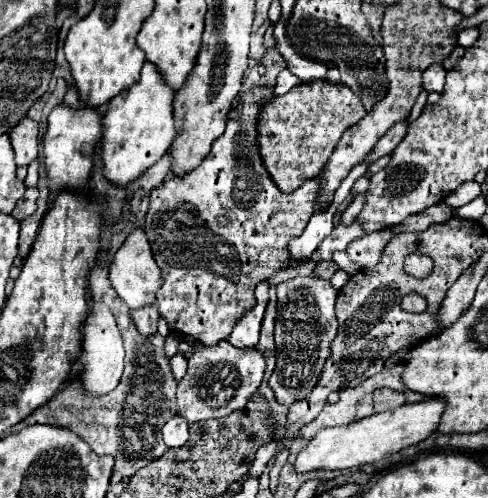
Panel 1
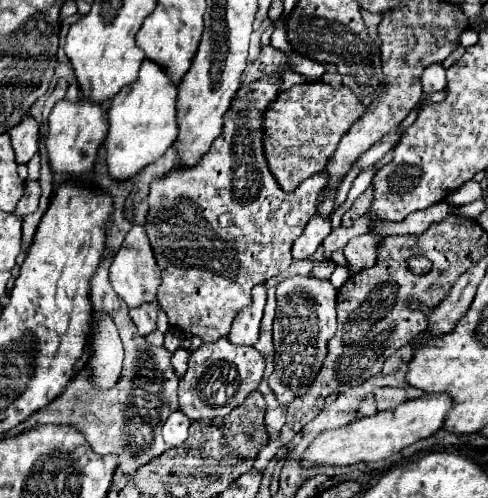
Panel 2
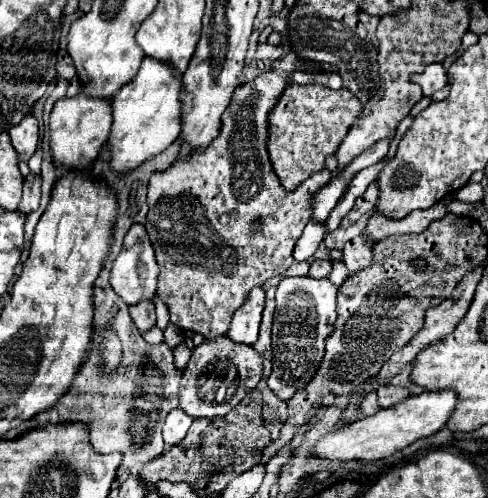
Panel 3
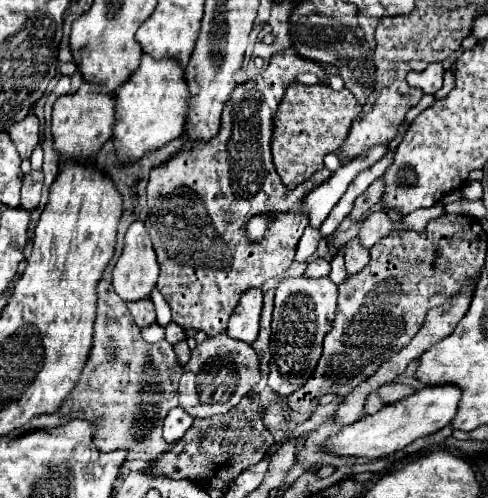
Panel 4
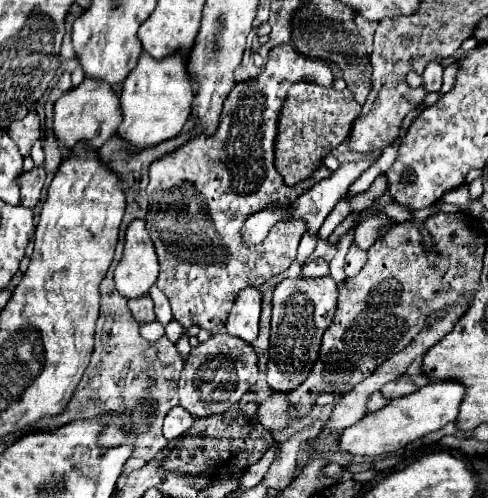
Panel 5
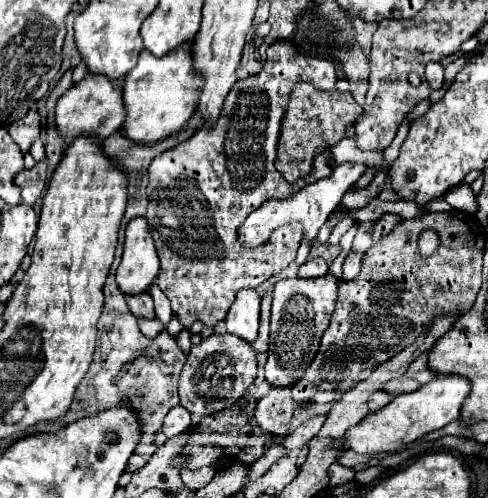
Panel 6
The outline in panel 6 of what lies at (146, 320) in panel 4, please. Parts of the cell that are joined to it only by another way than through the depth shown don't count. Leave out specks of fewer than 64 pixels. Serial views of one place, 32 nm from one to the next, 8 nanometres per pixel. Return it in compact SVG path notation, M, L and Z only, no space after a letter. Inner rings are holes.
M148 292L140 294L140 296L126 296L126 302L136 318L150 318L150 320L154 318L154 304L152 304L152 296Z

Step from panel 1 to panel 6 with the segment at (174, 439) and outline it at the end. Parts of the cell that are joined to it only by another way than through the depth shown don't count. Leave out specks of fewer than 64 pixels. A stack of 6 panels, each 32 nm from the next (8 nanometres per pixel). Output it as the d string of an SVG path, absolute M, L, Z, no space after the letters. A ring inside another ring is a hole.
M180 404L174 406L164 418L164 434L166 434L166 438L178 436L178 434L186 432L190 426L192 426L192 414L186 408L182 408Z

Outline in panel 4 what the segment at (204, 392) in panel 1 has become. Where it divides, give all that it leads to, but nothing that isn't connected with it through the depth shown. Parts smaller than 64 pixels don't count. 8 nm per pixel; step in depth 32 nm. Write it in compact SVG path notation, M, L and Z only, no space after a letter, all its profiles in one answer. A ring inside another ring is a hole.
M220 334L204 340L192 350L180 380L180 406L194 418L212 418L234 408L260 380L260 356L252 346Z

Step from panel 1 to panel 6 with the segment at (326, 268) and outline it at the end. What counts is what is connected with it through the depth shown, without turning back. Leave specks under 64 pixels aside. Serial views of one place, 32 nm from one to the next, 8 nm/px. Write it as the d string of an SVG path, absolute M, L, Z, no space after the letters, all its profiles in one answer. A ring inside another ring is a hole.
M312 258L306 264L300 266L298 276L300 278L318 278L318 276L326 276L328 274L328 264L324 258Z

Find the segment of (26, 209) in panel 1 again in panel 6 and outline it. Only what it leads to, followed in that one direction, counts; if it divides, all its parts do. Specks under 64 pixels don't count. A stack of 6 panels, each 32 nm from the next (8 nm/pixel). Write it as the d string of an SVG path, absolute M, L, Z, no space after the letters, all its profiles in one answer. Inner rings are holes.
M42 160L32 170L24 170L16 176L16 184L22 188L22 204L36 206L38 198L42 196L44 186L46 186L46 182L44 182L46 170L48 170L48 164L46 164L46 160Z

